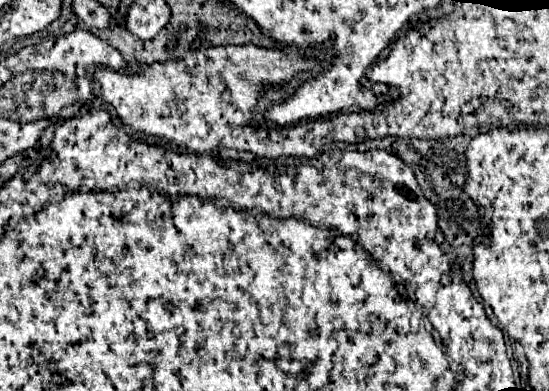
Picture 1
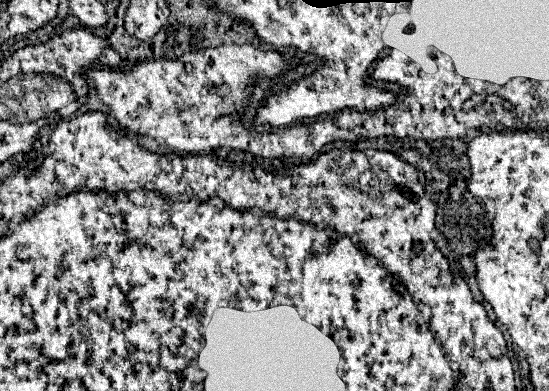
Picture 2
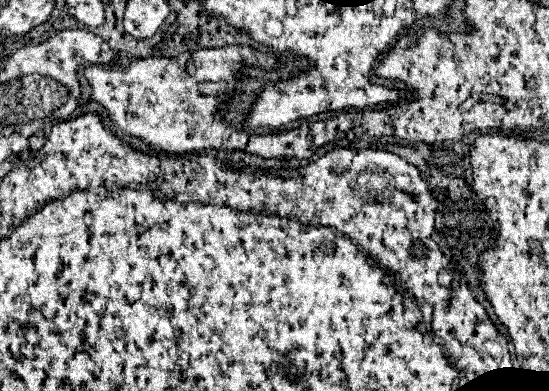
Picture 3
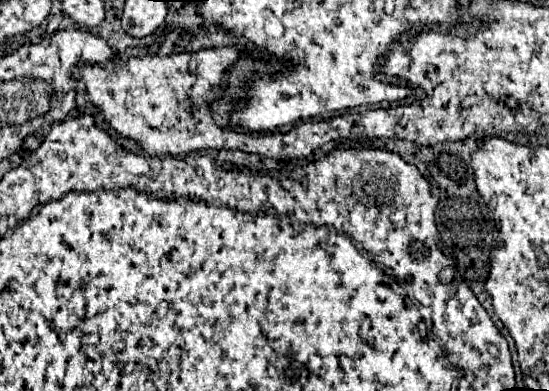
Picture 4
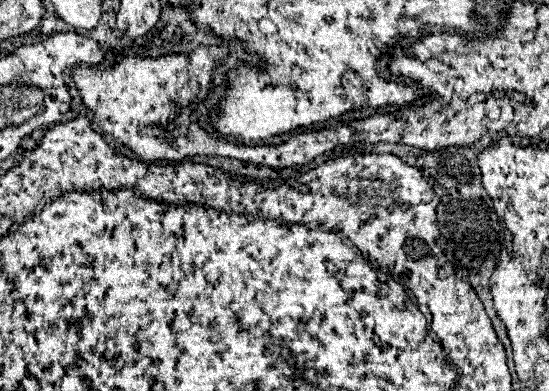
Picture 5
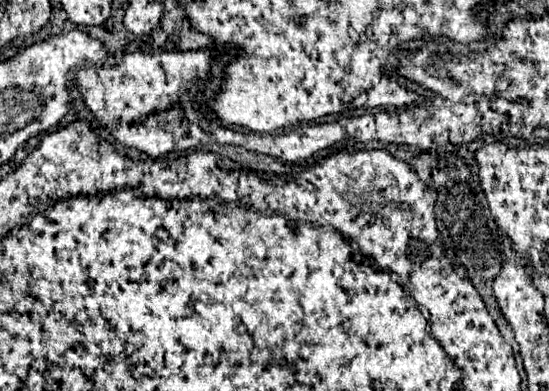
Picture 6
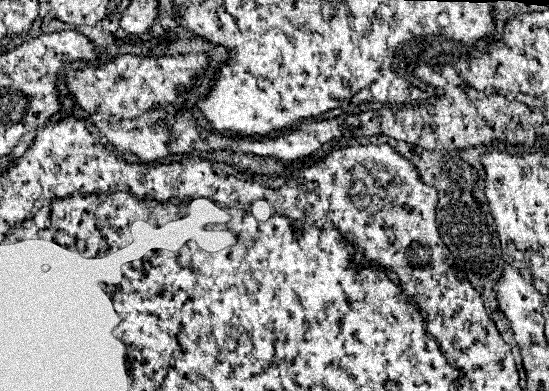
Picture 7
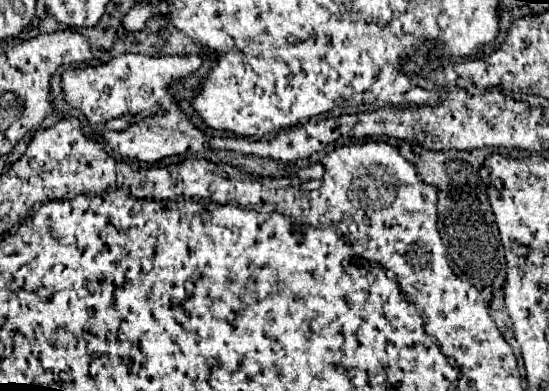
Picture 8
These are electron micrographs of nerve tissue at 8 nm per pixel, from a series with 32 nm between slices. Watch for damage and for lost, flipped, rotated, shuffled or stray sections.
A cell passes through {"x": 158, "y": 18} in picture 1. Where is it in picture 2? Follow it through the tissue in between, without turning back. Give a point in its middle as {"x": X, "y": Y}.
{"x": 147, "y": 13}

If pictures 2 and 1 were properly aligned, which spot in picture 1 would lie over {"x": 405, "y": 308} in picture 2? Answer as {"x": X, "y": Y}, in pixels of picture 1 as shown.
{"x": 405, "y": 308}

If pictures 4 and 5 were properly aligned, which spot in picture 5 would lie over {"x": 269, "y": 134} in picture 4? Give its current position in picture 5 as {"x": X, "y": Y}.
{"x": 266, "y": 143}

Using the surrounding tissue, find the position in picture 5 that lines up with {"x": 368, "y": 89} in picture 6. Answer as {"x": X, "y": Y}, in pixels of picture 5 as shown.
{"x": 370, "y": 87}

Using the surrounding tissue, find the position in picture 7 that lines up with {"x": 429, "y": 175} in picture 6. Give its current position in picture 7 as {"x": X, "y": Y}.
{"x": 432, "y": 176}

